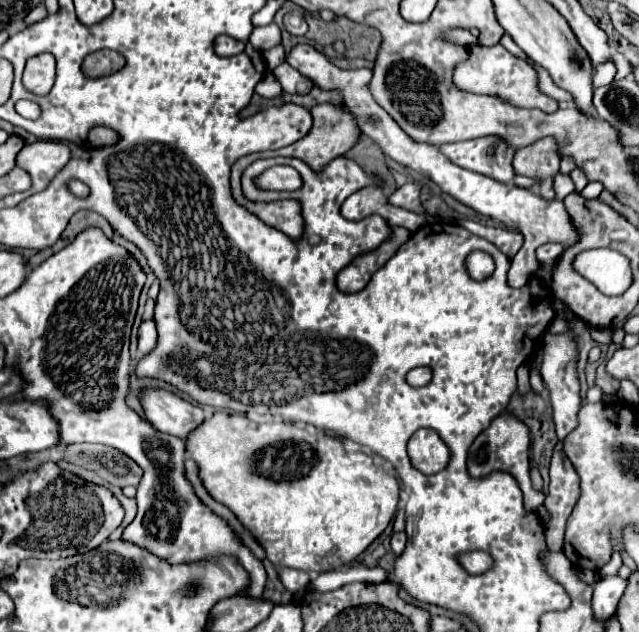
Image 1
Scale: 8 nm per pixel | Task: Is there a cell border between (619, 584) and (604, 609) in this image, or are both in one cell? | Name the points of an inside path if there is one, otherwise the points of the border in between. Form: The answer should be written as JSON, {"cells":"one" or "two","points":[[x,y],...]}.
{"cells":"one","points":[[603,595]]}

